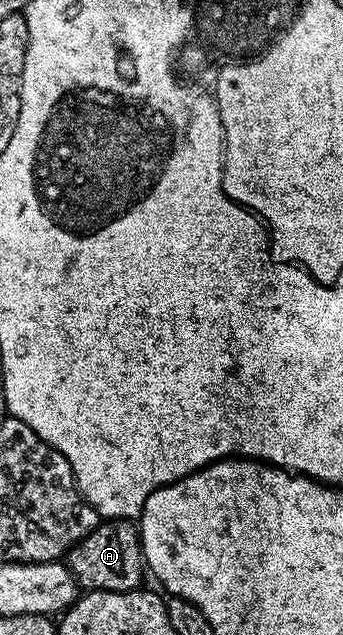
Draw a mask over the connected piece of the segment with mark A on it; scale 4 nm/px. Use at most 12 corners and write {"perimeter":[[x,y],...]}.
{"perimeter":[[104,520],[66,555],[85,591],[146,578],[140,531]]}

